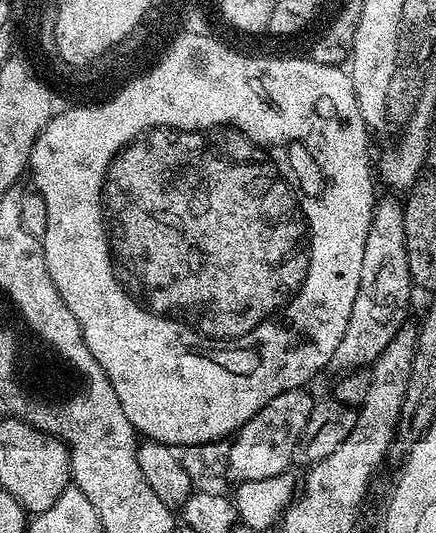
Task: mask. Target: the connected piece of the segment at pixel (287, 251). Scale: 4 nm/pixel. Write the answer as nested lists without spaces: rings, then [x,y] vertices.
[[[182,39],[182,40],[181,40],[181,41],[180,41],[180,42],[179,42],[179,43],[178,43],[178,47],[174,47],[174,48],[172,48],[172,49],[171,49],[171,50],[170,50],[170,55],[166,55],[166,63],[162,63],[162,67],[158,67],[158,71],[154,71],[154,75],[146,75],[146,79],[138,79],[138,83],[134,83],[134,87],[126,87],[126,91],[122,91],[122,95],[118,95],[118,99],[114,99],[114,103],[109,103],[109,104],[108,104],[108,106],[106,106],[106,107],[93,107],[93,109],[92,109],[92,110],[90,110],[90,111],[76,111],[76,110],[75,110],[75,109],[74,109],[74,108],[73,108],[73,106],[72,106],[72,105],[70,105],[70,106],[67,106],[67,107],[66,107],[66,108],[65,108],[65,109],[64,109],[64,111],[62,111],[62,112],[61,112],[61,111],[62,111],[62,110],[59,110],[59,111],[58,111],[58,112],[57,112],[57,114],[55,114],[55,115],[54,115],[54,116],[53,116],[53,117],[51,117],[51,119],[49,119],[49,120],[48,120],[48,122],[47,122],[47,123],[46,123],[46,128],[44,128],[44,130],[43,130],[43,131],[41,131],[41,132],[40,132],[40,134],[38,134],[38,136],[37,136],[37,137],[36,137],[36,141],[35,141],[35,142],[34,142],[34,148],[33,148],[33,149],[32,149],[32,153],[31,153],[31,154],[30,154],[30,165],[29,165],[29,168],[28,168],[28,171],[29,171],[29,174],[30,174],[30,175],[31,175],[31,176],[32,176],[32,175],[33,175],[33,174],[34,174],[34,187],[35,187],[35,189],[36,189],[36,190],[38,190],[38,195],[39,195],[39,197],[40,197],[40,198],[42,198],[42,203],[43,203],[43,205],[44,205],[44,206],[46,206],[46,232],[44,232],[44,233],[43,233],[43,232],[41,232],[41,235],[40,235],[40,238],[41,238],[41,240],[42,240],[42,248],[43,248],[43,249],[44,249],[44,257],[45,257],[45,258],[46,258],[46,264],[47,264],[47,265],[48,265],[48,273],[49,273],[49,274],[50,274],[50,276],[51,276],[51,277],[52,277],[52,281],[53,281],[53,282],[54,282],[54,284],[55,284],[55,285],[56,285],[56,289],[57,289],[57,290],[58,290],[58,292],[59,292],[59,293],[60,293],[60,297],[64,297],[64,301],[65,301],[65,302],[66,302],[66,304],[67,304],[67,305],[68,305],[68,309],[72,309],[72,317],[76,317],[76,321],[77,321],[77,322],[78,322],[78,324],[79,324],[79,325],[80,325],[80,329],[81,329],[81,330],[82,330],[82,336],[83,336],[83,337],[84,337],[84,341],[85,341],[85,342],[86,342],[86,344],[87,344],[87,345],[88,345],[88,349],[89,349],[89,350],[90,350],[90,352],[91,352],[91,353],[92,353],[92,357],[96,357],[96,361],[97,361],[97,362],[98,362],[98,364],[99,364],[99,365],[100,365],[100,369],[104,369],[104,373],[105,373],[105,374],[106,374],[106,376],[107,376],[107,377],[108,377],[108,381],[109,381],[109,382],[110,382],[110,384],[111,384],[111,385],[112,385],[112,389],[116,389],[116,397],[120,397],[120,405],[121,405],[121,407],[123,407],[123,409],[124,409],[124,417],[128,417],[128,421],[129,421],[129,422],[130,422],[130,423],[131,423],[131,424],[132,424],[132,425],[133,425],[133,426],[134,426],[134,429],[135,429],[135,432],[138,432],[138,433],[141,433],[141,434],[142,434],[142,435],[143,435],[143,436],[145,436],[145,438],[146,438],[146,439],[147,439],[147,440],[150,440],[150,441],[153,441],[153,442],[155,442],[155,443],[166,443],[166,444],[167,444],[167,445],[169,445],[169,446],[170,446],[170,447],[173,447],[173,448],[175,448],[175,449],[181,449],[181,448],[184,448],[184,447],[187,447],[187,446],[188,446],[188,445],[200,445],[200,444],[201,444],[201,443],[203,443],[203,442],[204,442],[204,441],[216,441],[216,440],[217,440],[217,439],[226,439],[226,438],[227,438],[227,437],[230,437],[230,436],[233,436],[233,435],[234,435],[234,434],[235,434],[235,433],[237,433],[237,432],[238,432],[238,431],[239,431],[239,430],[240,430],[240,428],[242,428],[242,426],[243,426],[243,425],[245,425],[245,423],[247,423],[247,421],[248,421],[248,420],[250,420],[250,418],[251,418],[251,417],[253,417],[253,415],[255,415],[255,414],[256,414],[256,413],[260,413],[260,409],[264,409],[264,405],[268,405],[268,401],[272,401],[272,397],[280,397],[280,393],[284,393],[284,392],[285,392],[285,391],[287,391],[287,390],[288,390],[288,389],[296,389],[296,388],[297,388],[297,387],[301,387],[301,388],[305,388],[305,387],[306,387],[306,386],[307,386],[307,384],[306,384],[306,382],[308,382],[308,381],[309,381],[309,379],[310,379],[310,378],[312,378],[312,377],[313,377],[313,375],[314,375],[314,374],[316,374],[316,373],[317,373],[317,371],[323,371],[323,372],[325,372],[325,371],[326,371],[326,370],[327,370],[327,367],[328,367],[328,364],[329,364],[329,361],[330,361],[330,358],[331,358],[331,357],[332,357],[332,353],[336,353],[336,345],[340,345],[340,337],[344,337],[344,329],[348,329],[348,317],[349,317],[349,316],[350,316],[350,314],[351,314],[351,313],[352,313],[352,301],[356,301],[356,289],[360,289],[360,265],[364,265],[364,241],[368,241],[368,229],[369,229],[369,228],[370,228],[370,222],[371,222],[371,221],[372,221],[372,217],[373,217],[373,216],[374,216],[374,208],[375,208],[375,206],[376,206],[376,198],[375,198],[375,199],[374,199],[374,183],[375,183],[375,187],[376,187],[376,175],[375,175],[375,172],[374,172],[374,171],[373,171],[373,170],[372,170],[372,139],[371,139],[371,136],[370,136],[370,135],[369,135],[369,134],[368,134],[368,132],[367,132],[367,129],[366,129],[366,122],[365,122],[365,121],[364,121],[364,117],[363,117],[363,116],[362,116],[362,114],[361,114],[361,113],[360,113],[360,105],[359,105],[359,104],[358,104],[358,102],[357,102],[357,101],[356,101],[356,93],[355,93],[355,92],[354,92],[354,86],[353,86],[353,85],[352,85],[352,81],[351,81],[351,80],[350,80],[350,76],[349,76],[349,74],[347,74],[347,72],[346,72],[346,71],[345,71],[345,70],[343,70],[343,68],[342,68],[342,67],[341,67],[341,66],[336,66],[336,67],[329,67],[329,66],[328,66],[328,65],[320,65],[320,64],[319,64],[319,63],[314,63],[314,62],[313,62],[313,61],[311,61],[311,60],[310,60],[310,59],[309,59],[309,57],[302,57],[302,59],[301,59],[301,57],[294,57],[294,59],[293,59],[293,60],[292,60],[292,61],[291,61],[291,62],[290,62],[290,63],[262,63],[262,62],[260,62],[260,61],[253,61],[253,60],[243,60],[243,59],[238,59],[238,57],[237,57],[237,56],[234,56],[234,55],[230,55],[230,51],[222,51],[222,49],[221,49],[221,48],[220,48],[220,47],[214,47],[214,43],[210,43],[210,42],[209,42],[209,41],[208,41],[208,40],[206,40],[206,39]]]

